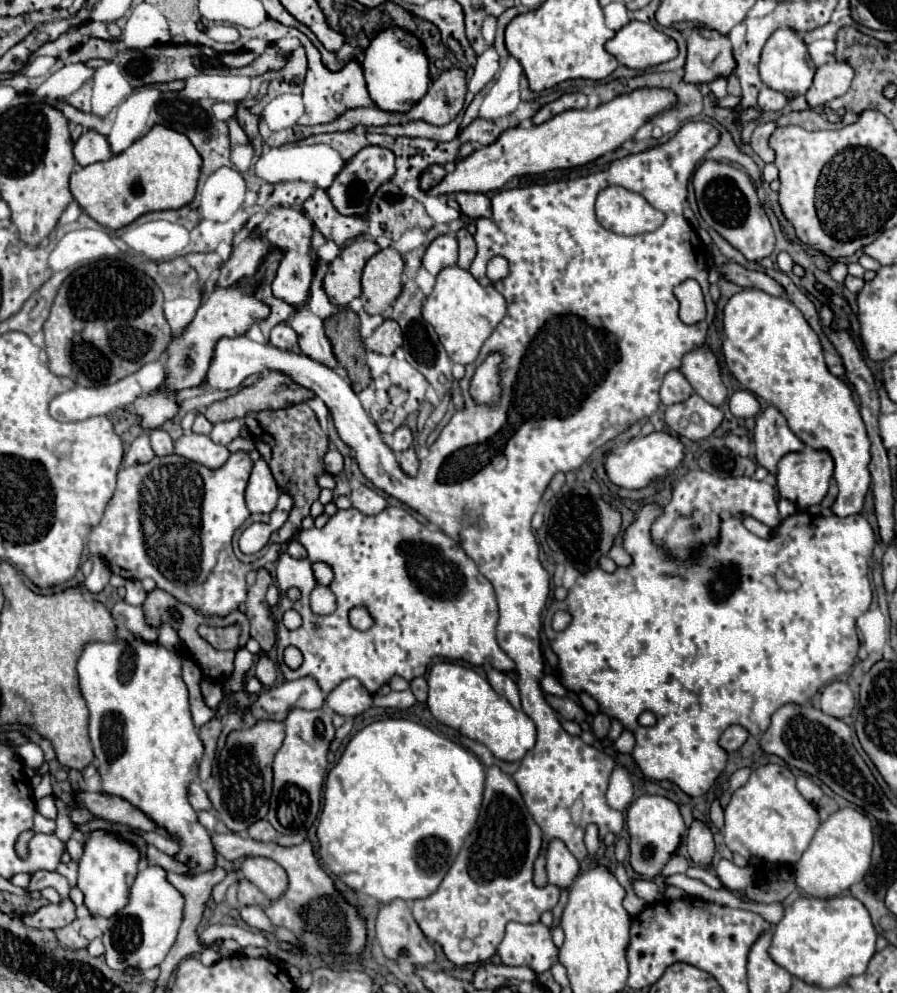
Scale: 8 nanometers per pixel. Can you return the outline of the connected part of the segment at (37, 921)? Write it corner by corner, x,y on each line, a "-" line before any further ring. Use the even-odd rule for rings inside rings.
46,904
32,914
24,914
22,920
26,926
32,926
32,928
56,930
70,922
70,910
64,912
64,904

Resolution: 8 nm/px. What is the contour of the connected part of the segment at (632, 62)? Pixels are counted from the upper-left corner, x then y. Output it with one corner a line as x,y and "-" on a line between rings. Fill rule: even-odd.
632,20
606,42
606,50
628,68
644,70
678,56
678,44
652,24

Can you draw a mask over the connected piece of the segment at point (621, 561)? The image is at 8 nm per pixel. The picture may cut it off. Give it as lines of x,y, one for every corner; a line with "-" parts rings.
616,542
616,544
610,548
608,556
610,556
618,566
628,566
628,564
630,564
630,556
624,552
624,548
620,546
620,542

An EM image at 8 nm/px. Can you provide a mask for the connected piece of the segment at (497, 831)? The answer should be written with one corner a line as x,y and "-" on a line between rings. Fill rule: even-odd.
486,770
486,790
484,790
484,802
480,810
480,818
466,838
458,858
446,872
442,884
434,894
422,900
412,902
412,914
422,928
422,932
428,936
430,942
438,942
444,948
444,954
448,960
454,964
482,964
488,960
498,944
502,942
504,928
510,920
522,922
522,924
532,924
540,920
540,914
546,910
552,910
558,904
558,898
562,894
560,886
546,884
546,886
536,886
532,882
534,874
534,862
536,854
542,850
542,830
536,826
532,814
528,814
528,808
524,806
522,794
516,784
510,782
502,770

